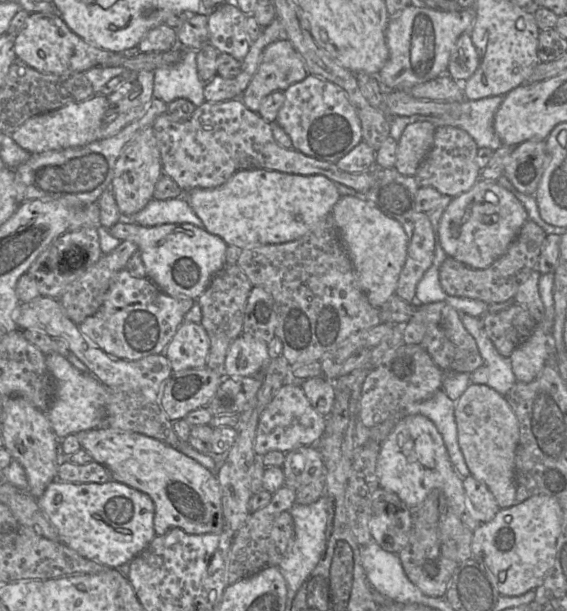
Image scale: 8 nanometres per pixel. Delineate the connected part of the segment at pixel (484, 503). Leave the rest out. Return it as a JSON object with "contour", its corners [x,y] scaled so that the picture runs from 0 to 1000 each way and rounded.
{"contour":[[[829,777],[817,784],[817,797],[832,846],[847,858],[866,853],[882,830],[857,792]]]}

